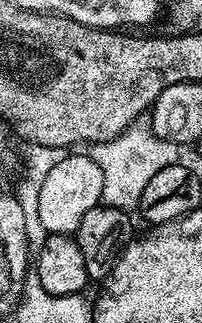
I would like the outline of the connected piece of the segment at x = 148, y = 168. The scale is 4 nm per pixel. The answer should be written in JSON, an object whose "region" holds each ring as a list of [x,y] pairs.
{"region":[[[134,125],[128,127],[119,137],[106,143],[94,143],[91,154],[95,165],[103,172],[103,193],[101,203],[120,211],[132,212],[140,208],[143,189],[151,182],[151,177],[159,173],[159,169],[167,169],[171,165],[182,162],[182,148],[169,140],[153,135],[148,126]]]}

